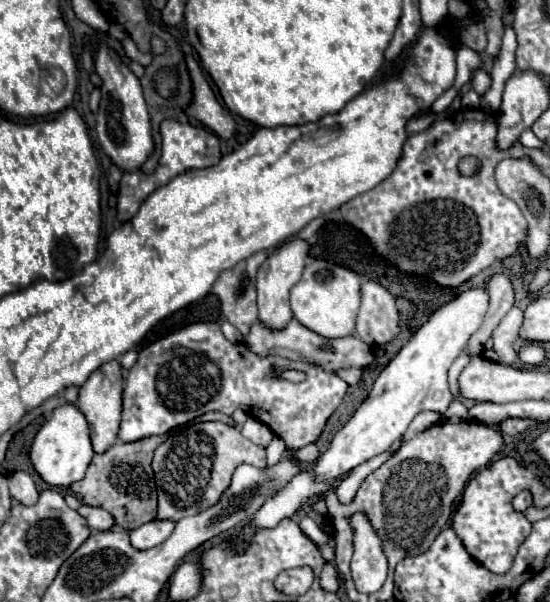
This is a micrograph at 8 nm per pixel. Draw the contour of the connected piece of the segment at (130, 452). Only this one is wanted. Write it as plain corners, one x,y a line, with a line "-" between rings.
168,434
151,436
133,444
121,444
117,442
109,452
101,456
93,456
85,480
71,484
71,492
79,494
83,504
87,506
99,506
105,508
113,518
115,524
123,530
139,528
141,524
147,524
157,518
157,488
155,488
155,476
151,470
153,452
161,442
165,442

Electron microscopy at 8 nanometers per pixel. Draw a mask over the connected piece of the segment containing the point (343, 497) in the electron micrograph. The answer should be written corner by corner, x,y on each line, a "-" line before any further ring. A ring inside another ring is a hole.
397,440
397,444
393,444
393,448
389,448
389,452
383,452
381,456
375,456
373,460
367,460
365,464
357,466
349,476
345,476
345,480
341,480
341,484
335,488
339,502
349,504
349,502
355,498
361,482
363,482
371,472
375,472
375,470
391,456
391,452
395,452
399,446
401,446
401,440

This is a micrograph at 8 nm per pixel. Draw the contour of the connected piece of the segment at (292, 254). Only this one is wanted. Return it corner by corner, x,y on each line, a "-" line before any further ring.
291,240
287,242
281,250
277,250
275,254
271,254
265,264
259,268
257,272
257,306
259,306
259,322
269,328
269,330
283,330
291,318
293,318
293,310
289,306
289,290
293,288
293,284
297,284
297,280
301,280
301,272
303,272
303,264
309,252
309,244
303,240

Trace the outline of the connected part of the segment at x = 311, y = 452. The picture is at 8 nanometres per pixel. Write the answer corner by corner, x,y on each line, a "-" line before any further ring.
307,444
299,450
289,450
289,456
295,458
297,462
301,462
301,464
313,464
319,458
319,450
317,450
315,444

